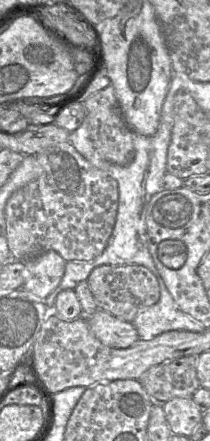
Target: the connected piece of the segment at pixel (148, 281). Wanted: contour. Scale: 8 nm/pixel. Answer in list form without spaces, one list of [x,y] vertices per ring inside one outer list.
[[[140,265],[98,266],[90,273],[87,283],[98,310],[127,322],[132,322],[140,311],[156,304],[160,298],[156,277],[149,269]]]

